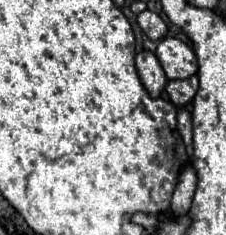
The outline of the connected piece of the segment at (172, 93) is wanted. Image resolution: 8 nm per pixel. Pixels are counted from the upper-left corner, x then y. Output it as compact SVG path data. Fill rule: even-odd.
M182 79L182 81L168 81L166 93L176 107L184 107L186 103L190 103L194 99L196 89L190 79Z

